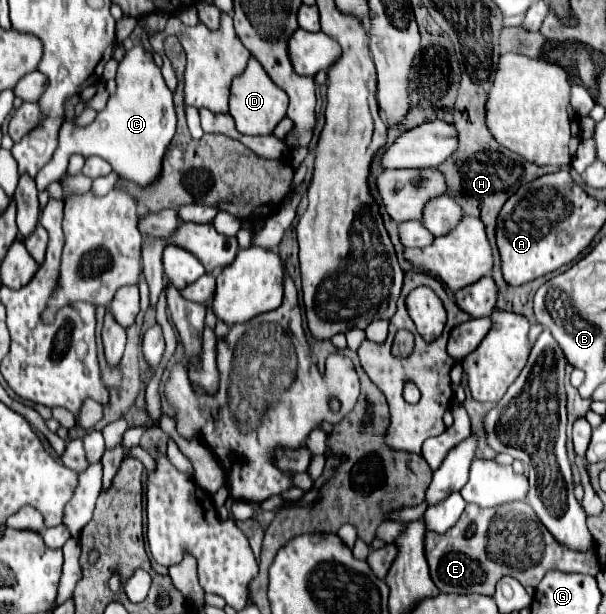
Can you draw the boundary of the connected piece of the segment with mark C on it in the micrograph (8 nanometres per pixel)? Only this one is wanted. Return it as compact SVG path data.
M134 47L126 51L120 61L116 73L116 93L110 95L106 107L96 115L96 119L86 127L80 127L74 121L64 121L52 161L36 175L38 191L44 191L50 183L62 179L68 159L74 153L80 153L82 157L98 155L106 159L118 175L146 187L156 181L162 167L162 157L174 137L174 131L176 111L172 105L172 91L166 87L152 53L144 47Z

